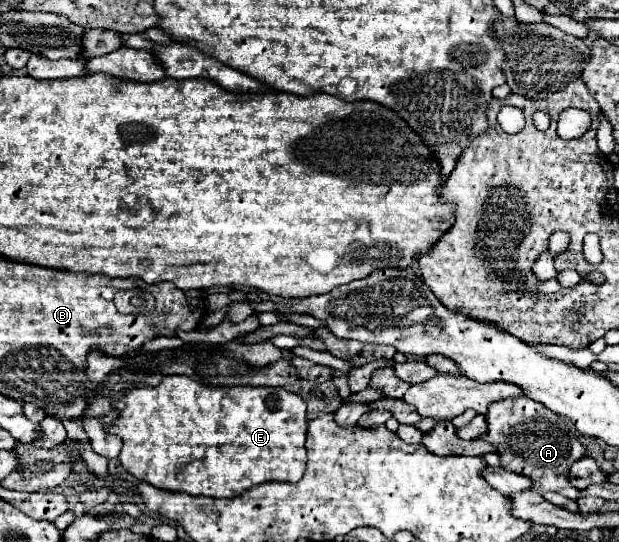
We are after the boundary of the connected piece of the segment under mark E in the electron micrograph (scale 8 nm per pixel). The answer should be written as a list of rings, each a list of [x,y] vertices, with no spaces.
[[[168,376],[164,378],[158,386],[144,386],[144,388],[134,388],[130,390],[122,400],[114,402],[114,408],[120,410],[118,420],[108,428],[108,432],[116,434],[122,438],[122,450],[120,450],[120,462],[122,466],[134,474],[140,482],[148,482],[156,488],[162,490],[172,490],[172,492],[186,492],[186,494],[200,494],[200,496],[212,496],[212,498],[236,498],[244,494],[248,488],[264,482],[290,482],[296,484],[304,470],[306,470],[306,402],[302,396],[288,392],[284,388],[268,388],[268,386],[218,386],[218,388],[208,388],[188,376]]]

